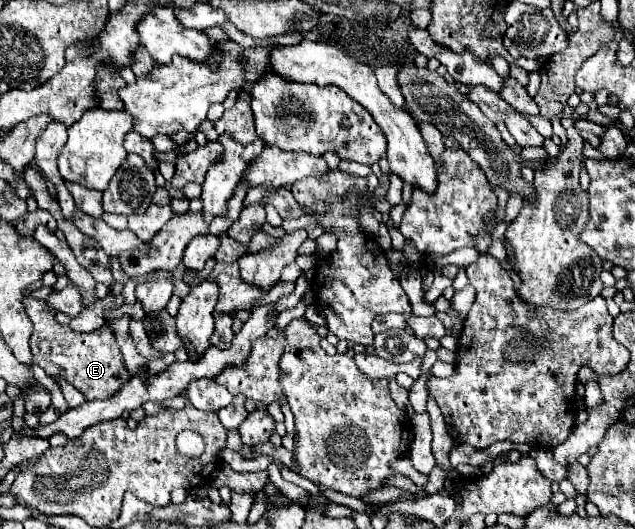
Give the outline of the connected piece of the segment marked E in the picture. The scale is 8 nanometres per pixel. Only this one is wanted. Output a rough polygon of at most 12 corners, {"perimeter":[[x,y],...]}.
{"perimeter":[[25,296],[33,362],[87,400],[129,382],[107,324],[75,332]]}

